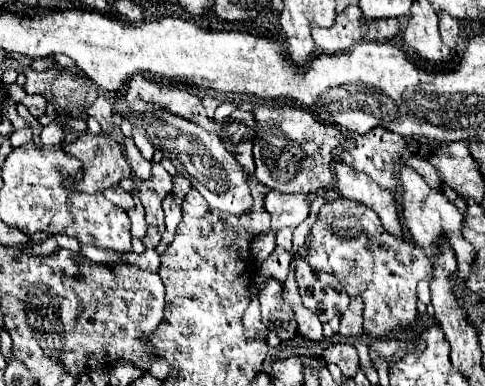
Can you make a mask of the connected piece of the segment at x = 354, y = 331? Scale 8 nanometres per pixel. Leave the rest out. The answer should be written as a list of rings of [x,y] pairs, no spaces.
[[[351,300],[347,312],[341,316],[339,336],[341,338],[359,338],[363,334],[363,304],[361,300]]]

